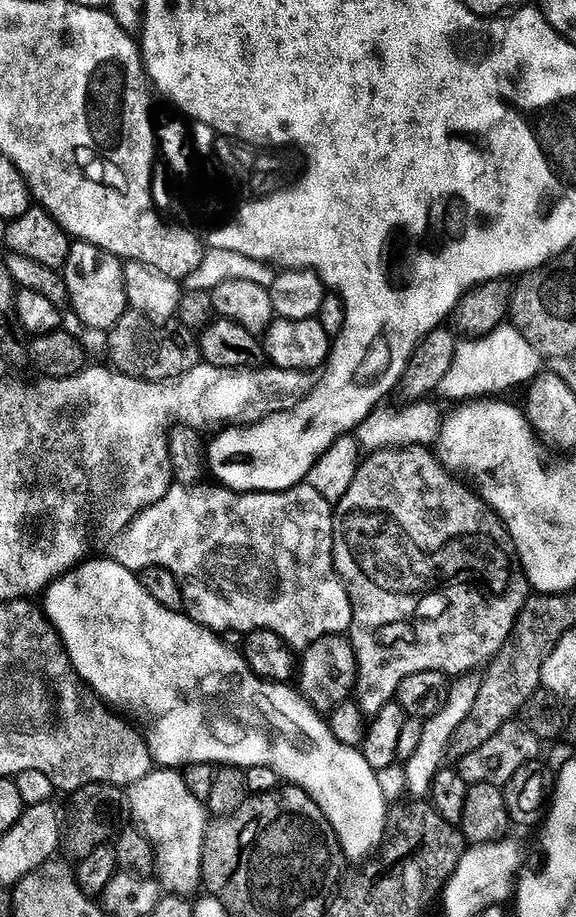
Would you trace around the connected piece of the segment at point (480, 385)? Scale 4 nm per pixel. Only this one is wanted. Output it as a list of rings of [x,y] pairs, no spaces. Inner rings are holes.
[[[501,326],[493,332],[472,338],[469,344],[461,343],[454,358],[454,366],[440,377],[439,395],[448,400],[466,402],[471,398],[492,398],[497,394],[508,394],[519,384],[531,385],[541,375],[540,356],[542,352],[533,341],[527,340],[516,328]]]

